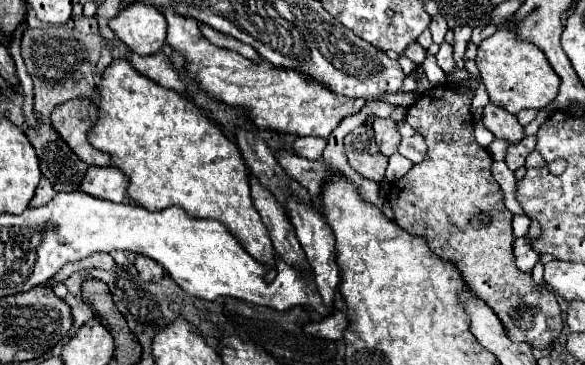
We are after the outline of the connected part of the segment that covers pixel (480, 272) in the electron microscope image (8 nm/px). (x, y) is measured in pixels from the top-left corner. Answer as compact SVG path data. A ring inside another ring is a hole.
M445 83L445 85L433 87L427 93L423 93L407 109L405 121L419 135L423 135L423 139L427 143L427 157L419 165L413 165L403 179L399 179L391 185L391 189L387 193L387 201L395 213L395 223L401 229L405 229L407 233L411 233L415 237L427 239L429 249L439 259L449 261L457 267L457 271L461 273L467 287L475 295L479 295L479 299L483 299L495 311L495 315L501 319L509 339L513 339L515 343L527 343L533 349L547 349L559 339L559 335L563 331L561 307L559 307L557 297L551 289L537 285L531 279L531 273L519 271L515 265L515 255L513 255L515 237L513 237L513 229L511 229L513 213L503 205L503 189L491 177L489 167L491 167L493 159L491 159L489 151L485 147L481 147L473 137L473 123L471 123L471 109L469 109L471 97L473 97L473 91L461 93L455 85ZM523 307L539 309L533 329L521 331L513 321L513 315Z

